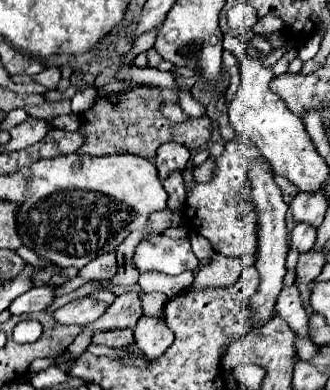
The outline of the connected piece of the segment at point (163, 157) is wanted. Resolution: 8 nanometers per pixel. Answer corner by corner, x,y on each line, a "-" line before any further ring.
165,143
157,149
155,167
161,179
167,179
173,171
183,171
189,161
189,149
177,143

